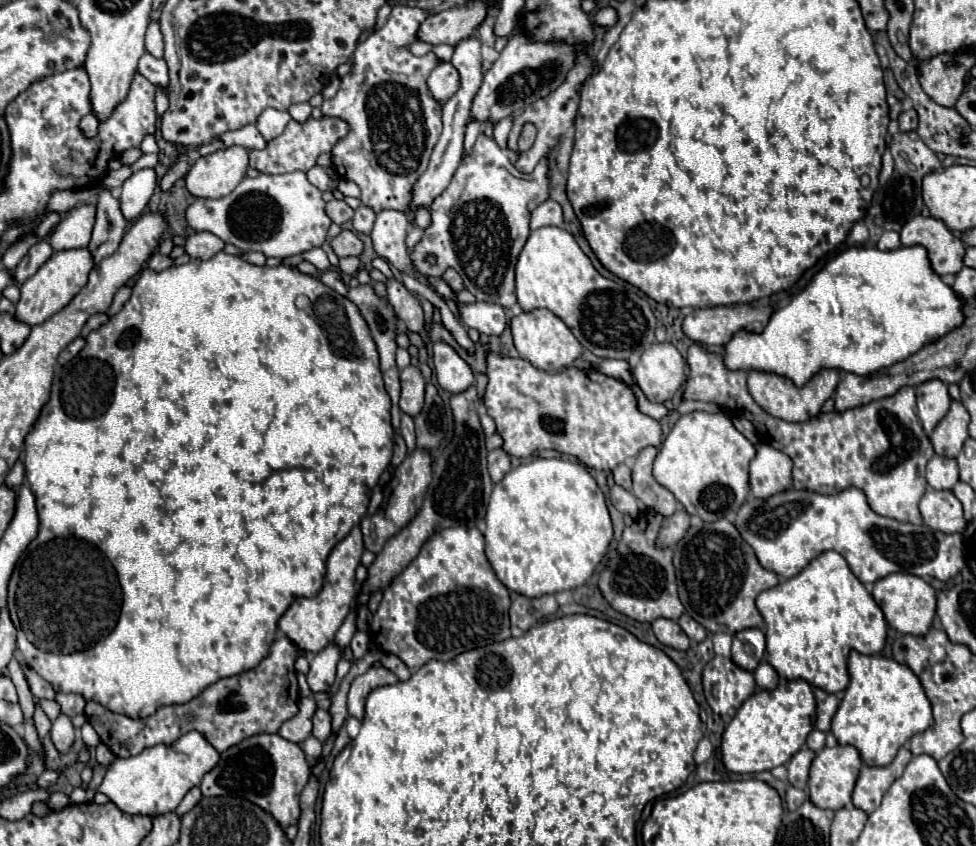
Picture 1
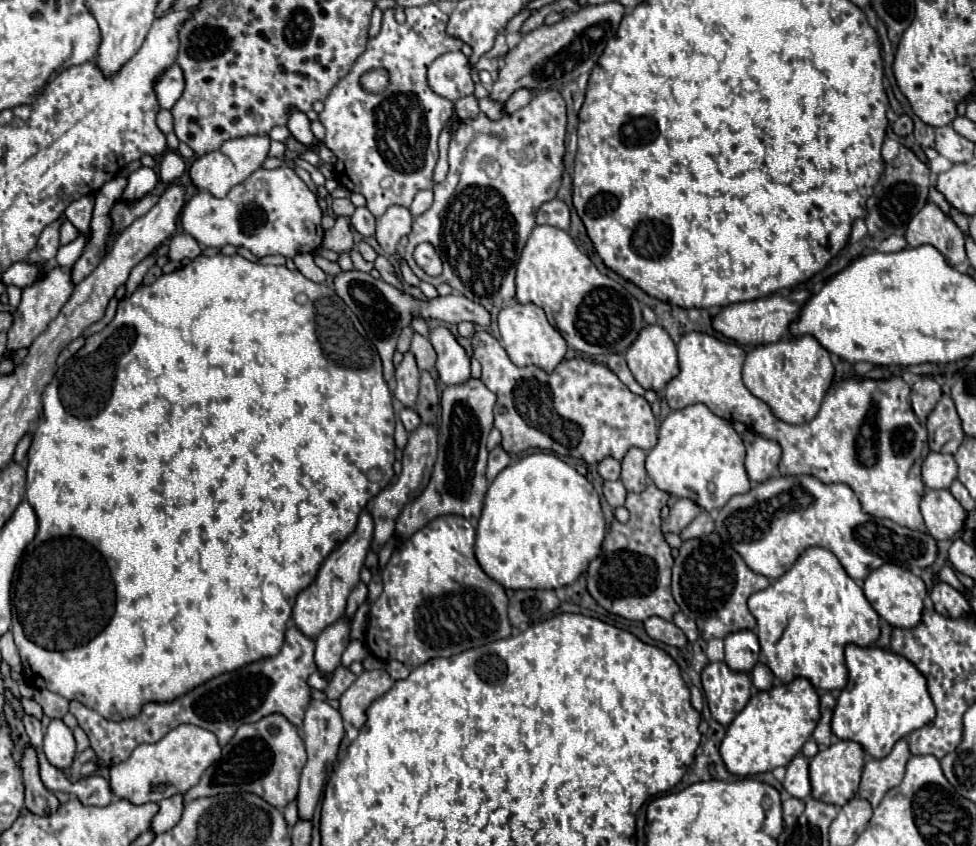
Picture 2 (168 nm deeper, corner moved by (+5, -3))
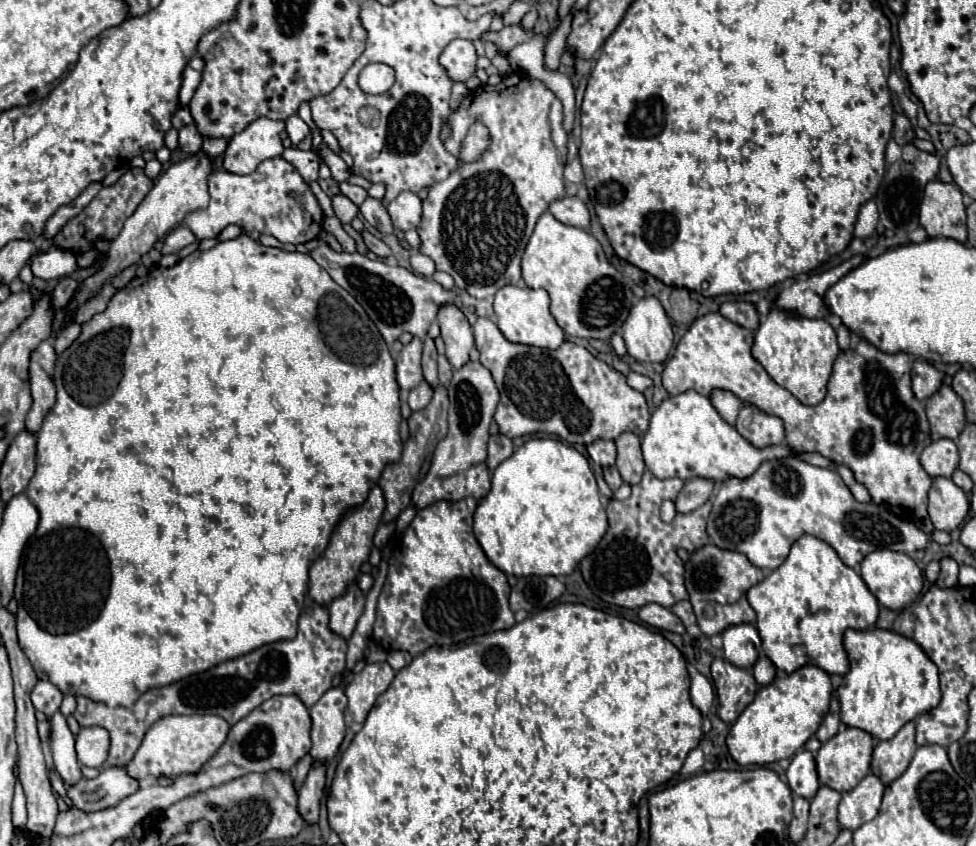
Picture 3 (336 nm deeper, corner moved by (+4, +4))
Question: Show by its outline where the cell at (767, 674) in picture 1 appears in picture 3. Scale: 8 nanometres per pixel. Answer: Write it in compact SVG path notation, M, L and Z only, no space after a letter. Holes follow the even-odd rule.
M760 656L754 664L754 678L758 680L758 684L762 684L762 686L770 684L774 680L774 676L776 676L776 668L774 668L772 660L766 656Z

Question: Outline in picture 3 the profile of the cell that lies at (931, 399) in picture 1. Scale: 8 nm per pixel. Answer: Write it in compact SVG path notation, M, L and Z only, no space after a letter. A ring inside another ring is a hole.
M914 360L912 364L912 390L918 400L930 398L942 384L944 374L926 360Z

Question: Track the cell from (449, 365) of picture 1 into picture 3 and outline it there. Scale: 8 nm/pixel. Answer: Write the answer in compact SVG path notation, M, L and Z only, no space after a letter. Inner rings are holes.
M444 304L438 312L438 324L446 344L446 358L454 368L462 368L462 364L468 362L468 352L474 346L468 318L458 308L458 304Z

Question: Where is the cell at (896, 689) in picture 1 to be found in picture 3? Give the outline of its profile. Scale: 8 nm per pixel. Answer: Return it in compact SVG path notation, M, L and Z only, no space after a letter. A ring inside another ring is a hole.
M868 628L846 630L844 648L850 658L850 670L838 688L842 722L860 728L878 740L892 738L906 722L940 702L940 682L936 664L910 638L892 630Z

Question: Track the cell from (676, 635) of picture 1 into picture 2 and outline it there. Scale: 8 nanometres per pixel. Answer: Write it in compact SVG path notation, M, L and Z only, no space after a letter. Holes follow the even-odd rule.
M649 617L643 623L643 627L645 627L647 635L655 641L661 641L661 643L667 643L673 647L685 647L687 645L683 631L673 621L665 621L661 617Z

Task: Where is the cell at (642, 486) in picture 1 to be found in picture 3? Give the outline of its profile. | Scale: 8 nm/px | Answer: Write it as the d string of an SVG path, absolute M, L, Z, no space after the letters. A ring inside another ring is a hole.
M624 432L614 442L616 442L616 468L622 480L628 484L638 484L638 480L644 474L640 438L632 432Z

